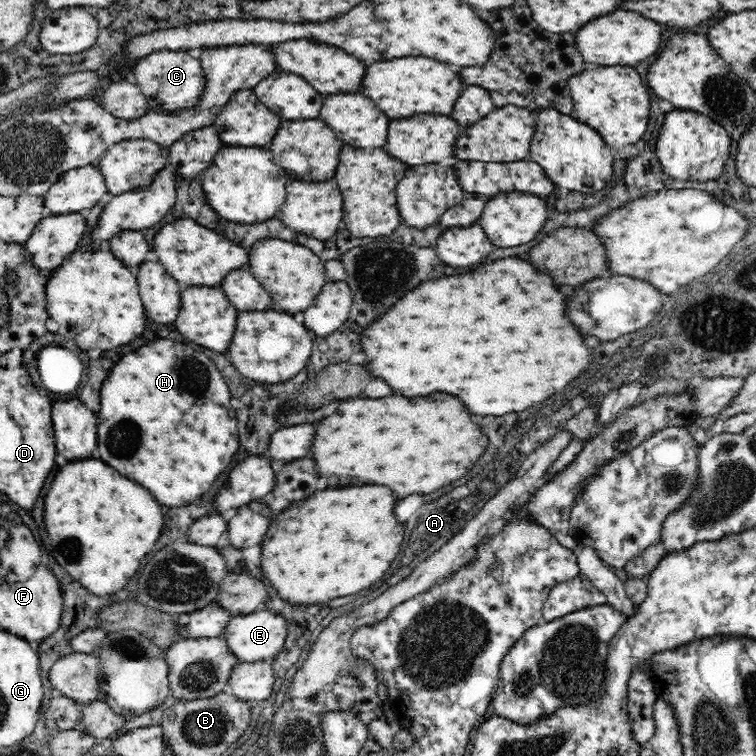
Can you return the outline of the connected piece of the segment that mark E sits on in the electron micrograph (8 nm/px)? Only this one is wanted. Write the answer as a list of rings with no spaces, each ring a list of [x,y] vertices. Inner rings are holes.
[[[268,607],[259,612],[232,617],[225,626],[222,634],[229,652],[236,656],[238,662],[266,661],[272,663],[275,656],[283,652],[284,638],[286,638],[286,622],[272,614]]]

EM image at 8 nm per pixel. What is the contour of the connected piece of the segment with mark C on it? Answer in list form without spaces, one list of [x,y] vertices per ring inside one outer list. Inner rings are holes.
[[[164,50],[144,56],[144,59],[136,62],[134,76],[148,101],[149,108],[154,111],[176,112],[184,107],[191,107],[196,104],[205,87],[200,61],[190,56],[187,51]]]

